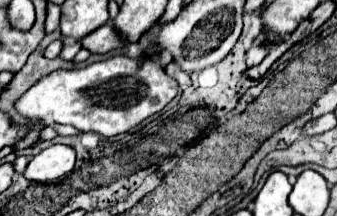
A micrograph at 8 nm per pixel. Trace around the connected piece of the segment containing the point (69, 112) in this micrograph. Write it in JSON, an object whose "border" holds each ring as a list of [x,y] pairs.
{"border":[[[116,54],[86,68],[58,70],[44,76],[16,102],[16,110],[26,118],[70,124],[80,132],[96,132],[110,138],[132,130],[148,116],[160,112],[176,94],[178,82],[158,62]]]}

